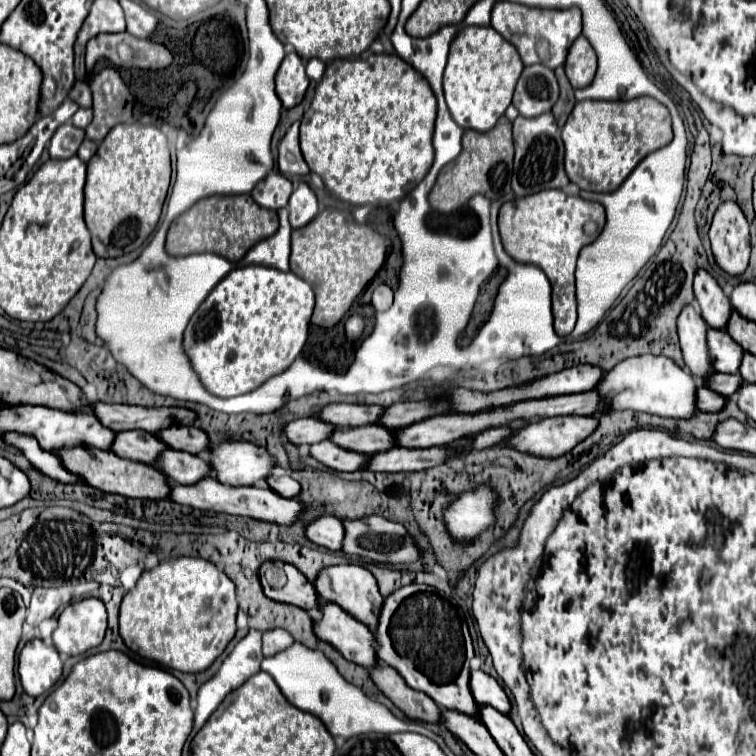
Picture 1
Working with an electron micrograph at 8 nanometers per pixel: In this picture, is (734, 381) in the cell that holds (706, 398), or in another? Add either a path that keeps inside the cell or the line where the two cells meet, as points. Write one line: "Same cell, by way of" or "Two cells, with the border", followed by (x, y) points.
Two cells, with the border (706, 386), (711, 388), (711, 390), (714, 390), (715, 392), (718, 392), (719, 394), (728, 397)

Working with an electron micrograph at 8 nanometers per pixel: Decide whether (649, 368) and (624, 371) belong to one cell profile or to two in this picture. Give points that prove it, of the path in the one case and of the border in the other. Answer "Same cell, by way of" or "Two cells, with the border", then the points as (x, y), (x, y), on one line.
Same cell, by way of (637, 375)

